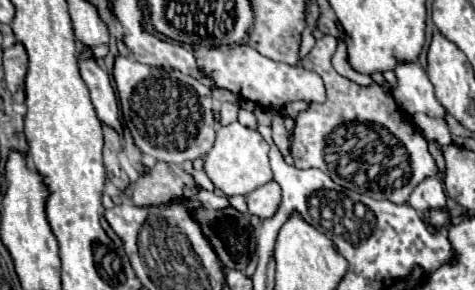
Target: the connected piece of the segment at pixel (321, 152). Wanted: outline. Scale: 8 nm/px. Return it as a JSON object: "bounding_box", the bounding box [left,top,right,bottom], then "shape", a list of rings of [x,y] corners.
{"bounding_box":[291,36,439,204],"shape":[[[323,36],[315,42],[311,52],[301,60],[301,64],[309,70],[315,70],[327,88],[327,102],[325,104],[311,104],[309,110],[301,112],[295,120],[295,130],[291,138],[291,156],[295,160],[297,168],[319,168],[323,170],[335,184],[367,194],[371,198],[385,198],[393,204],[405,204],[409,200],[411,190],[423,182],[425,178],[437,176],[439,170],[427,150],[427,140],[415,130],[411,120],[403,114],[403,110],[395,104],[391,96],[391,88],[381,88],[377,84],[363,88],[343,76],[339,76],[331,64],[331,58],[335,54],[337,40],[333,36]]]}

